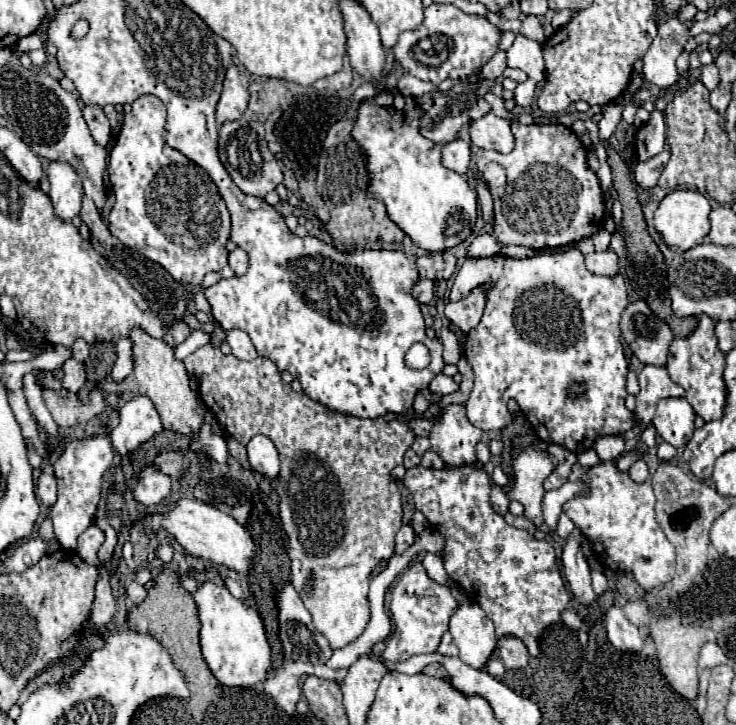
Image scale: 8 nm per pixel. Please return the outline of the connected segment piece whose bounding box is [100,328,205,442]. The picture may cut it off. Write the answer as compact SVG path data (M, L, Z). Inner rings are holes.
M137 328L131 330L129 340L133 342L133 354L135 354L135 366L133 366L131 376L121 383L105 382L100 384L101 389L105 394L131 392L141 394L141 396L149 396L153 400L153 404L157 406L163 428L183 434L191 442L195 442L199 438L199 432L203 426L205 406L203 406L201 398L195 394L195 390L191 390L189 376L185 372L183 362L175 360L171 346L147 336L145 332L139 332Z

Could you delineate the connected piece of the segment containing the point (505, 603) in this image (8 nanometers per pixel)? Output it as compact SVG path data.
M415 466L415 468L407 470L403 484L411 492L415 508L419 512L423 512L423 516L429 520L431 528L445 538L445 548L443 548L441 556L443 556L443 564L445 564L449 578L465 590L465 594L471 602L479 604L485 610L485 614L495 624L497 638L515 636L525 642L531 656L539 656L541 634L549 626L561 622L561 612L565 612L565 610L577 612L573 608L571 594L563 582L553 546L545 540L537 540L527 530L507 524L505 518L493 510L491 500L489 500L491 478L479 466L455 466L455 468L445 466L441 470Z

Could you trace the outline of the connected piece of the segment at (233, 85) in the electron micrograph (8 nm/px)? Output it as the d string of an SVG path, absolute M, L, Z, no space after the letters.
M231 64L227 68L221 100L217 104L217 114L215 114L217 116L217 124L239 120L241 114L247 110L247 102L249 102L247 86L243 86L243 82L241 82L239 68L235 64Z

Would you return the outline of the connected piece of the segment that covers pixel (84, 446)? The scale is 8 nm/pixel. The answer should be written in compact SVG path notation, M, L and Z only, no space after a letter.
M59 434L59 440L65 440L67 446L59 460L53 464L55 476L57 476L57 486L59 486L59 496L57 502L51 508L51 520L55 528L55 536L59 538L61 546L65 550L75 550L77 548L77 536L91 526L95 520L97 504L101 498L101 482L103 474L113 462L113 448L109 438L105 436L93 436L89 440L69 440L67 436Z

